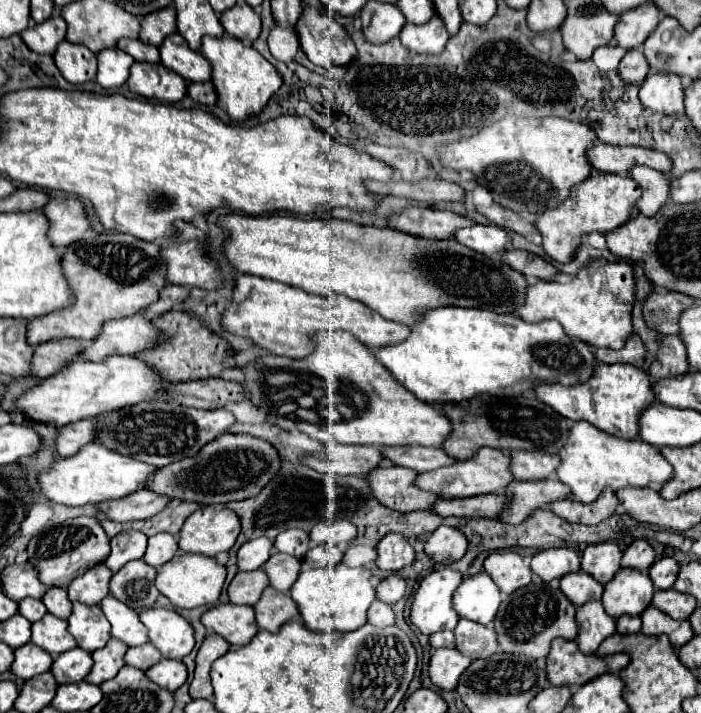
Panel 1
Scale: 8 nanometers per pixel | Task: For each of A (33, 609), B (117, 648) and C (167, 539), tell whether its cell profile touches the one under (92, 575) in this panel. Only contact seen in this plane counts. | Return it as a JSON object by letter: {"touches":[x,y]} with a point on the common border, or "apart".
{"A":"apart","B":"apart","C":"apart"}

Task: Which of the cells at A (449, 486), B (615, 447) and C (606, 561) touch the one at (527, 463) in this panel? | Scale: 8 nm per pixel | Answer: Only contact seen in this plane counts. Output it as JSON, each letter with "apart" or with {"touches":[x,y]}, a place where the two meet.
{"A":{"touches":[509,463]},"B":{"touches":[558,465]},"C":"apart"}

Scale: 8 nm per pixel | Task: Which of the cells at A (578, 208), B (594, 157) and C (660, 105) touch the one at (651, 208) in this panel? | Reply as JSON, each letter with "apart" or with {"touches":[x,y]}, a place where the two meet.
{"A":{"touches":[640,191]},"B":{"touches":[645,165]},"C":"apart"}

